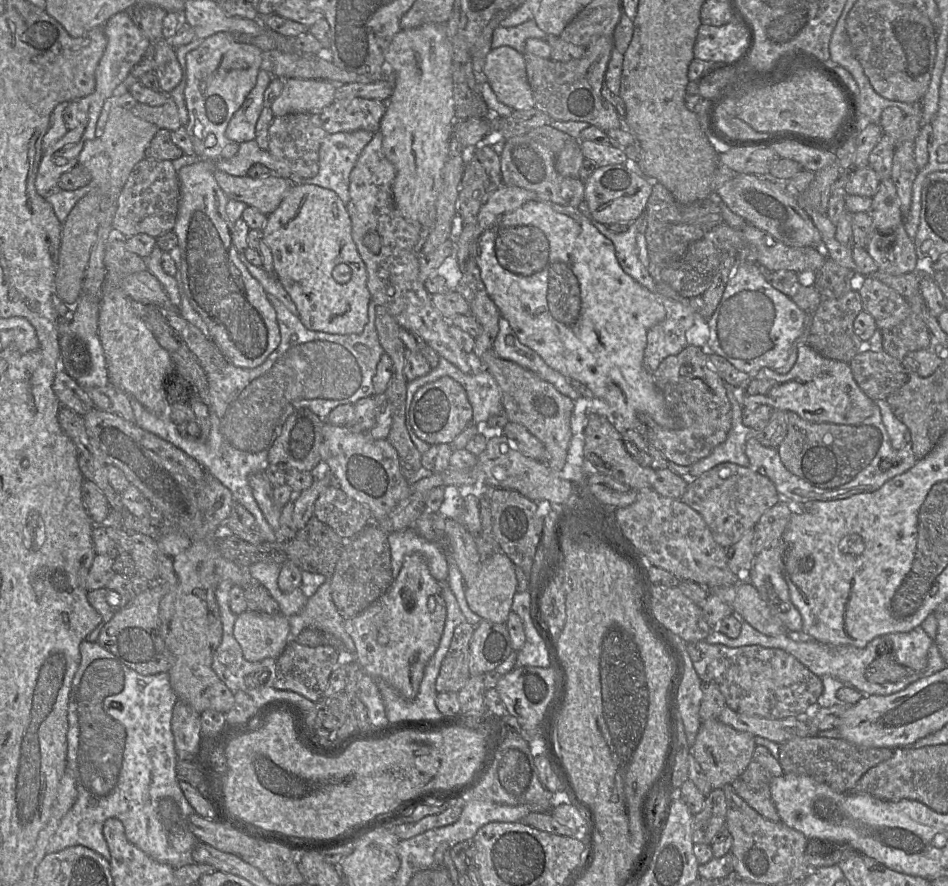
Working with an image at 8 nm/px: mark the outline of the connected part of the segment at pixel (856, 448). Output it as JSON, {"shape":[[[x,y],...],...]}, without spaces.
{"shape":[[[794,412],[785,413],[787,434],[777,447],[779,457],[789,472],[814,487],[844,485],[872,461],[880,448],[881,433],[874,426],[814,423]]]}

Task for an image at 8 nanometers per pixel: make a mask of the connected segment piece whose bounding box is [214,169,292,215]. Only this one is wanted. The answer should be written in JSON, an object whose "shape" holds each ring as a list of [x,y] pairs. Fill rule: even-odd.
{"shape":[[[215,170],[214,178],[230,200],[245,203],[264,215],[277,209],[292,183],[275,174],[262,178],[233,176],[221,170]]]}

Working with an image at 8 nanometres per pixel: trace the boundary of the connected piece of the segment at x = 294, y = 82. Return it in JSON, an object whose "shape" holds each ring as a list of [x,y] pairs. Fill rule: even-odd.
{"shape":[[[287,79],[280,96],[272,103],[275,117],[291,113],[320,114],[335,100],[337,85],[323,79]]]}

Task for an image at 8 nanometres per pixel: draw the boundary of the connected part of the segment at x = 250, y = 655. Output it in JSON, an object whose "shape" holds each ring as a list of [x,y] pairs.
{"shape":[[[245,611],[236,618],[233,634],[245,660],[278,659],[288,645],[290,625],[284,615]]]}

